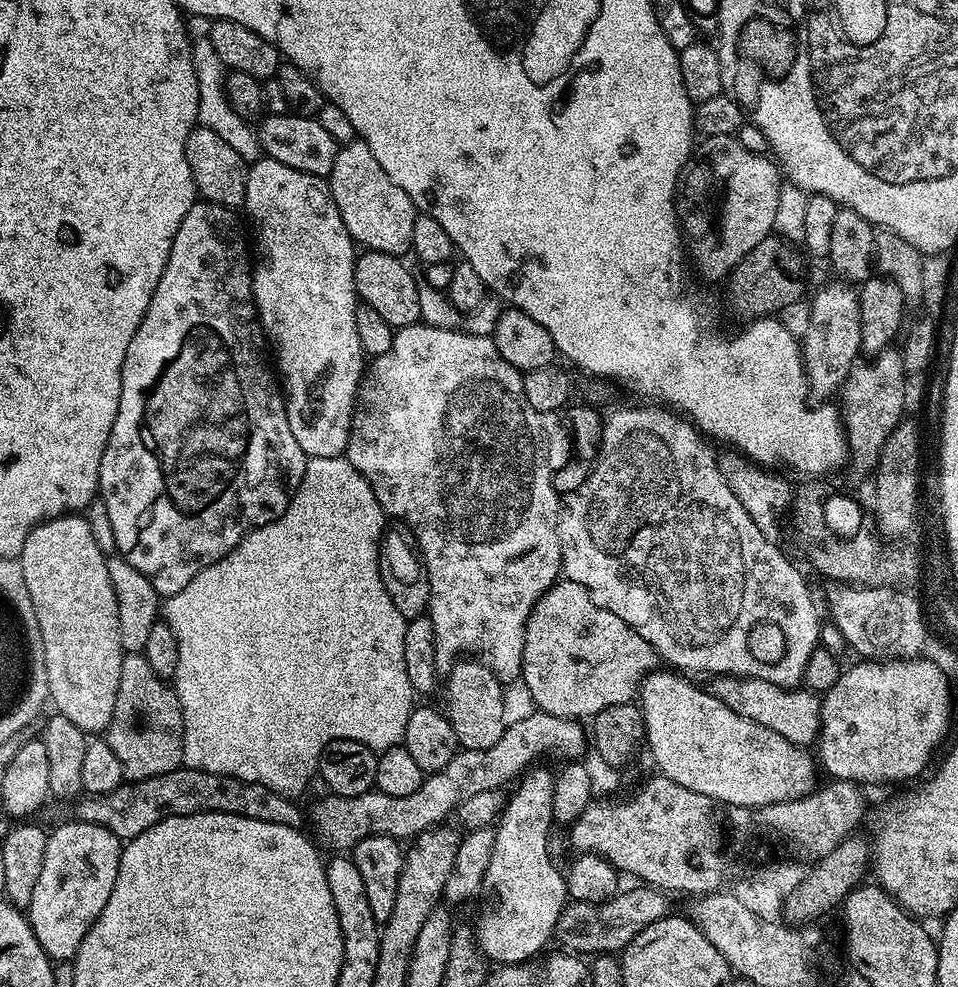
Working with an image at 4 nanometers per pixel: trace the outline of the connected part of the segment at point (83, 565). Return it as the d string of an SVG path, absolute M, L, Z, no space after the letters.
M69 514L34 525L18 559L22 566L22 578L26 578L26 590L30 590L30 602L34 602L38 630L42 634L50 704L56 707L53 709L59 715L70 718L70 722L74 722L74 726L85 734L103 733L114 712L118 678L122 674L122 662L126 655L118 630L118 602L114 586L110 586L106 554L98 542L94 542L87 519L80 514Z

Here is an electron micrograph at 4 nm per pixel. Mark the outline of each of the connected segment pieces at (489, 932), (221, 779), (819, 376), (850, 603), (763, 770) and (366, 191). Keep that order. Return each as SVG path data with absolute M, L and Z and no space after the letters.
M533 766L519 777L516 793L507 797L495 825L494 854L490 854L482 889L484 905L474 923L480 951L500 966L539 957L549 947L548 939L556 936L556 924L570 900L565 873L556 869L548 853L556 777L553 769L540 767L544 766Z
M183 766L158 774L154 778L133 780L110 790L101 796L81 795L75 801L75 819L81 824L97 824L122 842L133 840L138 834L150 830L158 822L171 816L189 816L203 812L234 814L238 818L254 818L258 822L274 822L278 826L303 829L306 812L295 799L270 790L270 786L258 786L258 782L242 782L242 778L230 778L226 774L210 774L206 770Z
M835 282L820 288L812 300L809 310L808 329L802 332L802 351L804 354L804 372L808 376L811 391L820 398L837 391L843 385L848 371L857 363L862 349L860 339L860 293L851 283Z
M832 584L828 588L826 602L830 612L829 619L843 634L845 643L859 653L859 657L863 659L915 659L923 653L921 650L926 642L926 624L924 622L925 611L920 598L919 602L914 595L894 586L865 588Z
M657 670L649 672L640 682L638 703L640 713L644 716L644 739L646 748L652 751L652 760L657 764L659 775L678 782L678 786L686 786L686 790L694 790L694 794L702 794L717 805L728 804L732 808L759 810L767 804L781 804L802 798L817 787L816 772L818 764L807 756L805 749L799 744L791 744L782 734L754 722L750 718L742 718L726 702L713 696L711 691L691 684L687 675L676 670Z
M357 138L343 145L337 151L332 172L326 179L338 206L338 214L357 245L398 257L403 257L411 249L417 210L406 190L390 182L390 174L378 166L378 158L370 154L368 144Z

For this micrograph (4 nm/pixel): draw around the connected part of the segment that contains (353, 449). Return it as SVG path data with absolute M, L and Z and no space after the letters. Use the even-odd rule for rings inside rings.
M421 322L395 329L392 348L386 354L371 357L360 377L360 389L356 391L356 408L352 411L352 429L348 435L346 458L370 482L374 498L378 498L385 517L401 520L416 539L420 556L428 572L428 610L436 639L436 666L441 673L451 672L453 664L465 654L471 654L488 665L488 668L508 686L511 680L519 681L524 667L524 623L530 618L532 607L540 597L561 579L560 539L558 522L562 496L554 488L554 474L570 459L570 433L563 423L559 424L553 413L540 413L530 406L524 393L524 377L519 368L510 366L502 354L498 354L491 335L476 336L467 330L458 332L455 327L436 327Z

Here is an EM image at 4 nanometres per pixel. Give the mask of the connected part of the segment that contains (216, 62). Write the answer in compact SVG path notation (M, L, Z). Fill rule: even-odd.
M199 19L187 21L188 35L192 38L192 57L194 70L198 74L198 124L201 128L214 130L222 142L227 142L234 150L238 150L245 162L252 162L261 155L260 137L257 129L251 123L236 113L234 106L230 106L228 97L224 95L224 77L226 69L222 58L218 58L218 50L210 42L205 25Z

